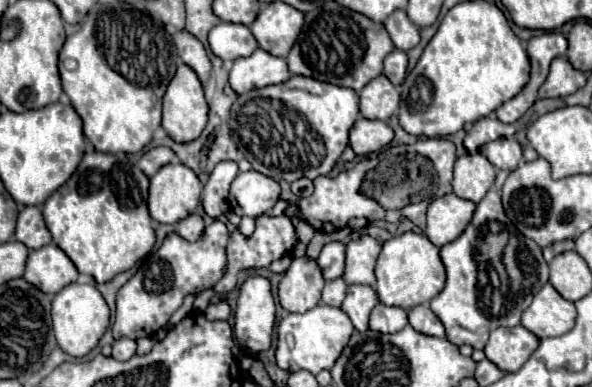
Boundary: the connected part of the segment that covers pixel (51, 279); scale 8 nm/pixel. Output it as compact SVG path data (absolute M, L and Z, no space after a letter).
M48 244L40 250L30 252L24 280L34 284L44 294L54 296L64 286L76 282L76 278L78 278L76 266L56 244Z

